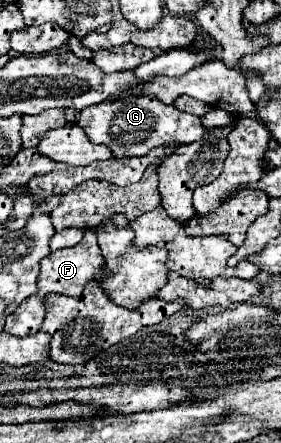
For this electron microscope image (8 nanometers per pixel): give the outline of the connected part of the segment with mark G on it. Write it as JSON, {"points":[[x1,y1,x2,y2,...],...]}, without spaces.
{"points":[[124,96,114,102,102,102,90,106,80,112,76,124,82,126,90,142,108,146,114,158,144,156,148,150,162,146,166,142,188,144,188,142,202,140,206,134,198,116,182,112,176,106,168,106,154,96]]}

